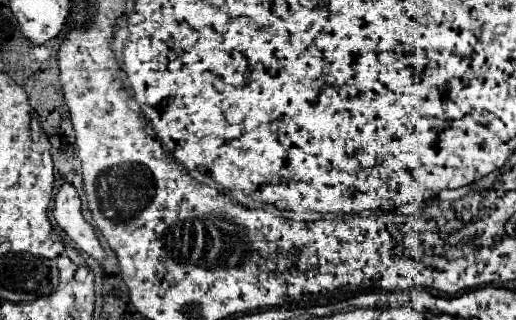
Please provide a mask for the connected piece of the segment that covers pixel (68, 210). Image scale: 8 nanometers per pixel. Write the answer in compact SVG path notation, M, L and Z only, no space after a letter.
M69 183L61 185L59 193L55 195L53 217L55 217L57 225L71 237L71 241L75 241L77 249L91 255L97 261L101 261L105 257L105 251L101 249L93 227L81 215L81 199L73 185L69 185Z

